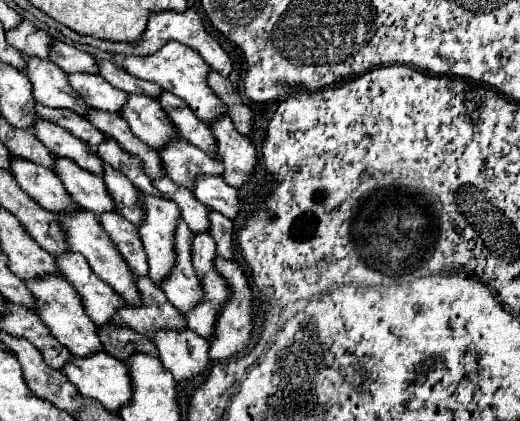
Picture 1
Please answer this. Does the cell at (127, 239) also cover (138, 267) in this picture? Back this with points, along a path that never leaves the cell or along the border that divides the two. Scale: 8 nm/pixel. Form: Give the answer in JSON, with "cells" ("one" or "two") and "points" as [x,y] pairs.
{"cells":"one","points":[[136,243]]}

